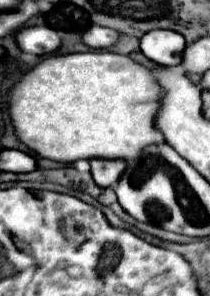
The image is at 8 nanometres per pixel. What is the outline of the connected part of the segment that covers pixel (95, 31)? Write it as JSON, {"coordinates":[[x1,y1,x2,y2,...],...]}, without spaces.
{"coordinates":[[91,25,81,33,81,43,85,43,91,49,105,49,111,47,119,39,119,33,113,29]]}

